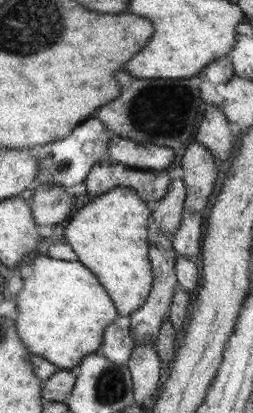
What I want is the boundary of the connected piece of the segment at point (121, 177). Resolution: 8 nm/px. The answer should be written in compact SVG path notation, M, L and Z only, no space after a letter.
M105 159L95 164L85 178L87 195L91 198L107 193L110 189L134 189L143 200L159 201L171 185L167 171L154 172L127 167Z

